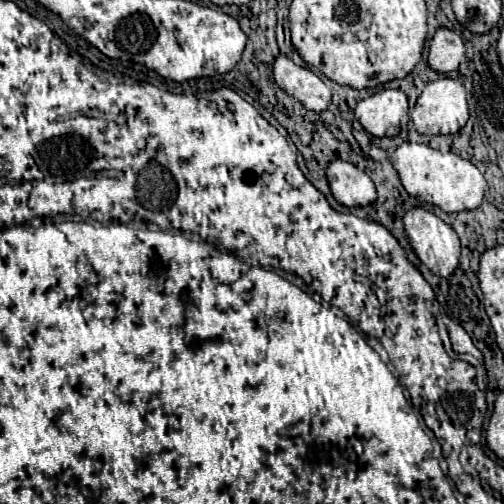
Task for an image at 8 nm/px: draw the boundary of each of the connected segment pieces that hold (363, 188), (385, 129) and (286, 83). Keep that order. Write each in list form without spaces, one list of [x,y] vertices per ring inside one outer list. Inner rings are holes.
[[[334,160],[328,166],[326,176],[334,198],[348,208],[370,206],[376,200],[376,188],[372,178],[350,162]]]
[[[380,90],[358,102],[356,118],[372,136],[396,136],[408,122],[408,98],[402,90]]]
[[[286,56],[276,58],[274,80],[282,90],[286,90],[312,112],[324,112],[332,100],[330,88],[312,70],[294,64]]]

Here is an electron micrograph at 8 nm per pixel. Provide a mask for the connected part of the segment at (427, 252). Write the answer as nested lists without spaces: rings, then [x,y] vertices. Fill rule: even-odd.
[[[412,208],[404,216],[406,236],[418,258],[442,278],[448,278],[460,262],[458,234],[434,212]]]

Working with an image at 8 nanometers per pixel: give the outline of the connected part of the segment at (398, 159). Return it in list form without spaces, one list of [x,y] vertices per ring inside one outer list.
[[[404,142],[392,154],[392,166],[400,174],[402,186],[406,188],[406,192],[410,196],[430,202],[444,212],[462,212],[462,210],[478,208],[482,204],[484,192],[488,188],[484,176],[470,160],[464,160],[450,152],[442,154],[440,150],[434,150],[426,144]]]

